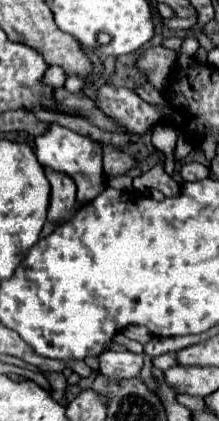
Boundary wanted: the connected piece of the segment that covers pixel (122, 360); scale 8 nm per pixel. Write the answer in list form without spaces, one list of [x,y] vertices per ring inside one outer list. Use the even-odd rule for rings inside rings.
[[[106,350],[98,356],[100,368],[98,372],[106,378],[116,378],[116,380],[124,380],[124,378],[134,378],[138,376],[142,364],[144,364],[144,356],[142,354],[132,354],[128,350],[124,352],[116,352],[116,350]]]

